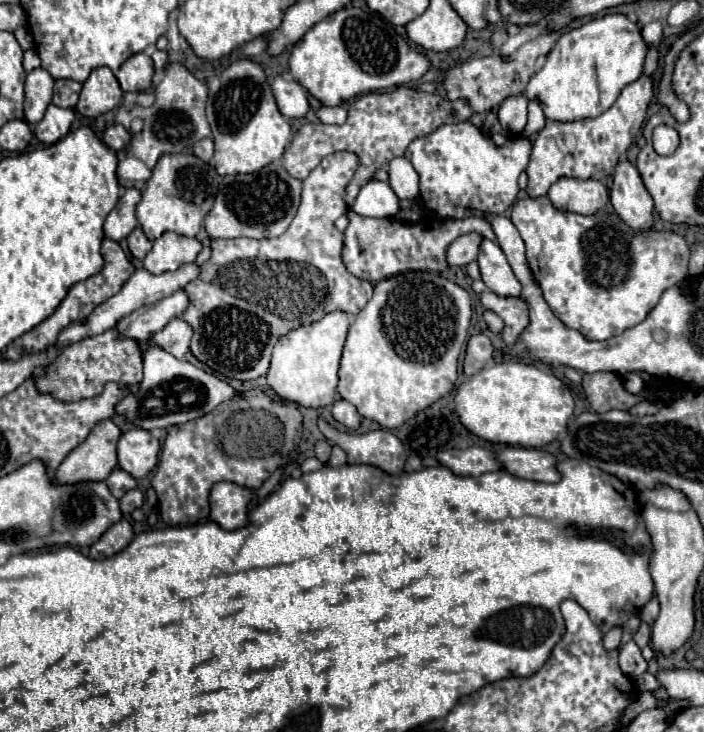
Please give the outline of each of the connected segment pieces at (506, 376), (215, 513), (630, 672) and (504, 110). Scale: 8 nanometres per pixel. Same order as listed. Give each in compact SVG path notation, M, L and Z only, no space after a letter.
M507 360L483 368L463 382L455 396L455 410L469 432L489 442L525 448L541 448L555 440L567 428L573 408L573 396L563 380L523 360Z
M217 482L209 492L209 520L221 528L235 530L247 524L247 504L253 498L251 490L245 490L231 482Z
M629 640L627 644L621 646L621 650L619 650L619 668L629 678L635 678L635 676L639 676L647 670L647 662L641 656L641 650L633 640Z
M509 96L499 108L499 122L507 136L519 136L527 124L527 98Z

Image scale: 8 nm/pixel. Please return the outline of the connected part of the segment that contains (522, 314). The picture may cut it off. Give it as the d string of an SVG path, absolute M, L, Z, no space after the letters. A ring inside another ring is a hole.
M483 292L481 302L485 308L493 310L503 320L501 338L507 346L517 344L519 336L525 332L529 324L529 308L521 298L501 298L493 292Z

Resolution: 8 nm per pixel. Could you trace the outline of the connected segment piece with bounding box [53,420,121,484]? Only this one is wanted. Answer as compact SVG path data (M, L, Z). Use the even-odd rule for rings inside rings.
M113 420L99 422L87 440L61 462L53 480L59 484L105 480L117 466L119 436L121 430Z

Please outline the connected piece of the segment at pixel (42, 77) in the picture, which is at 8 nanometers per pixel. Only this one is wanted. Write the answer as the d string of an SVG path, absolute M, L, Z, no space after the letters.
M35 68L27 74L25 82L25 120L37 124L43 116L47 106L51 104L53 94L53 78L47 70Z

